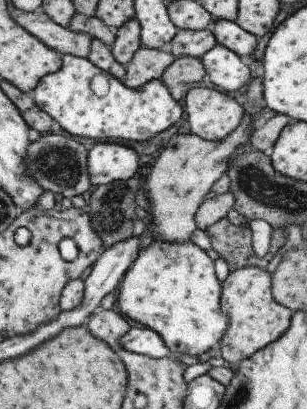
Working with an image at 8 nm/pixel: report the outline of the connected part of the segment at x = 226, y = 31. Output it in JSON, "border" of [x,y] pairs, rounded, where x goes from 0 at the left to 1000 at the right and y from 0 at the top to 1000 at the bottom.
{"border":[[[707,46],[691,81],[713,108],[736,112],[782,139],[824,132],[824,122],[837,112],[840,93],[792,73],[765,51]]]}

